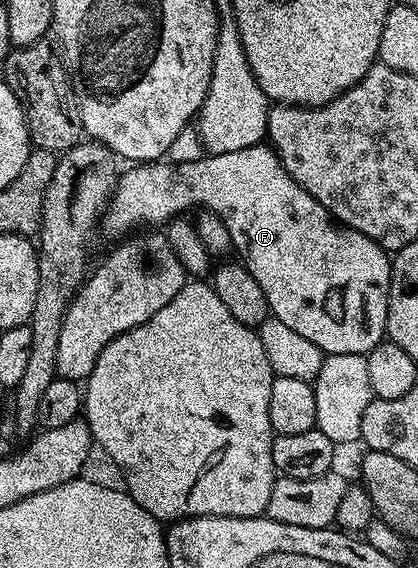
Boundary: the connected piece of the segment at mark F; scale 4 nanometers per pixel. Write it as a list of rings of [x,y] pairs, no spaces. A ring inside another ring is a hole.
[[[269,144],[253,145],[227,153],[211,153],[203,155],[199,161],[192,163],[180,163],[179,165],[173,163],[138,163],[127,169],[130,170],[127,173],[125,170],[119,176],[118,183],[114,187],[114,195],[110,198],[110,205],[102,214],[100,229],[103,234],[106,232],[108,236],[114,237],[113,239],[122,239],[143,227],[162,227],[173,221],[175,217],[185,214],[187,212],[185,209],[195,208],[194,210],[199,209],[207,213],[215,213],[220,215],[220,219],[224,219],[224,223],[228,226],[237,256],[244,262],[246,270],[252,275],[252,279],[256,279],[256,283],[260,283],[260,291],[264,291],[264,295],[268,299],[270,316],[280,319],[280,323],[284,323],[292,331],[297,331],[302,338],[316,343],[316,347],[320,347],[323,354],[326,355],[331,353],[336,355],[361,353],[365,355],[371,353],[386,337],[386,316],[388,315],[388,299],[390,298],[390,267],[392,264],[387,250],[381,249],[375,241],[368,239],[360,231],[348,229],[345,225],[335,221],[319,201],[312,199],[312,195],[308,195],[308,191],[304,191],[300,187],[300,183],[296,183],[296,179],[292,179],[292,175],[288,175],[284,163],[278,158],[278,153]]]

